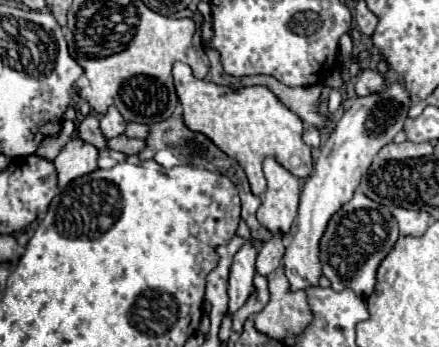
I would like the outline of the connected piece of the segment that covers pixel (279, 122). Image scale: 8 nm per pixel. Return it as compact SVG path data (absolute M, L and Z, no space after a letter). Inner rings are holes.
M183 62L173 66L177 98L183 106L183 120L193 132L201 132L217 144L229 158L235 158L245 170L253 194L261 196L265 192L263 160L265 156L275 156L277 162L287 168L297 178L307 178L313 170L311 148L303 142L303 122L291 112L269 88L251 86L233 90L229 86L219 86L215 82L199 80L193 76L191 68Z

